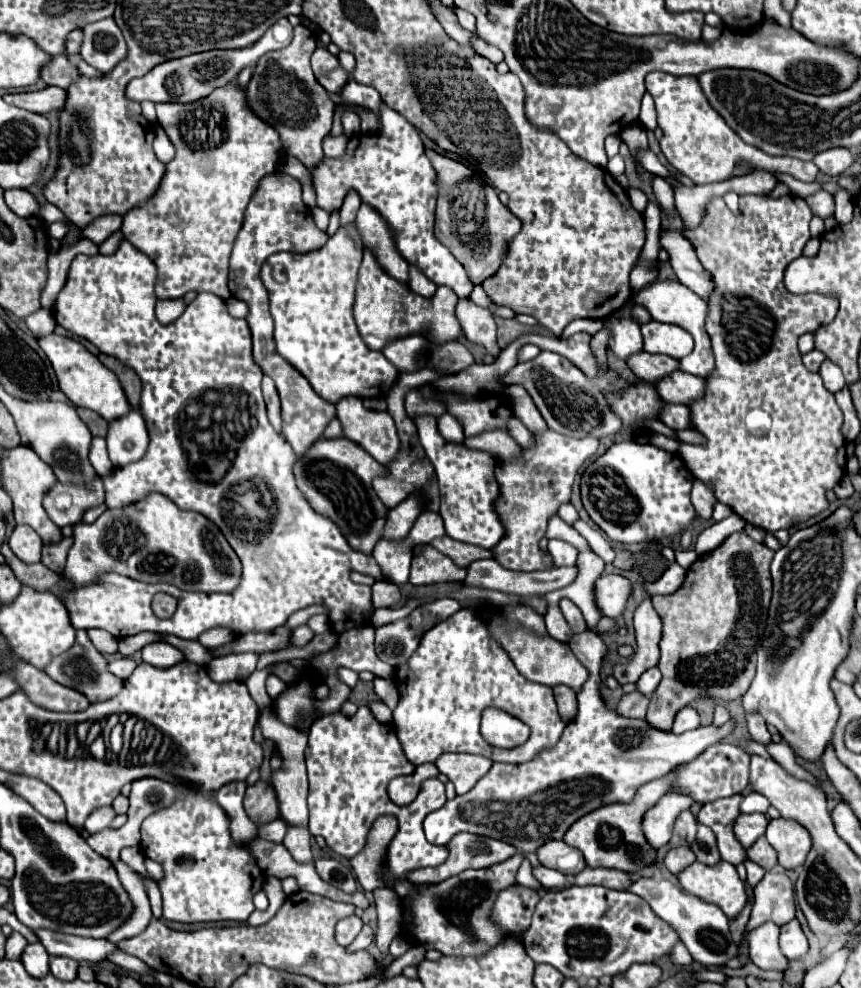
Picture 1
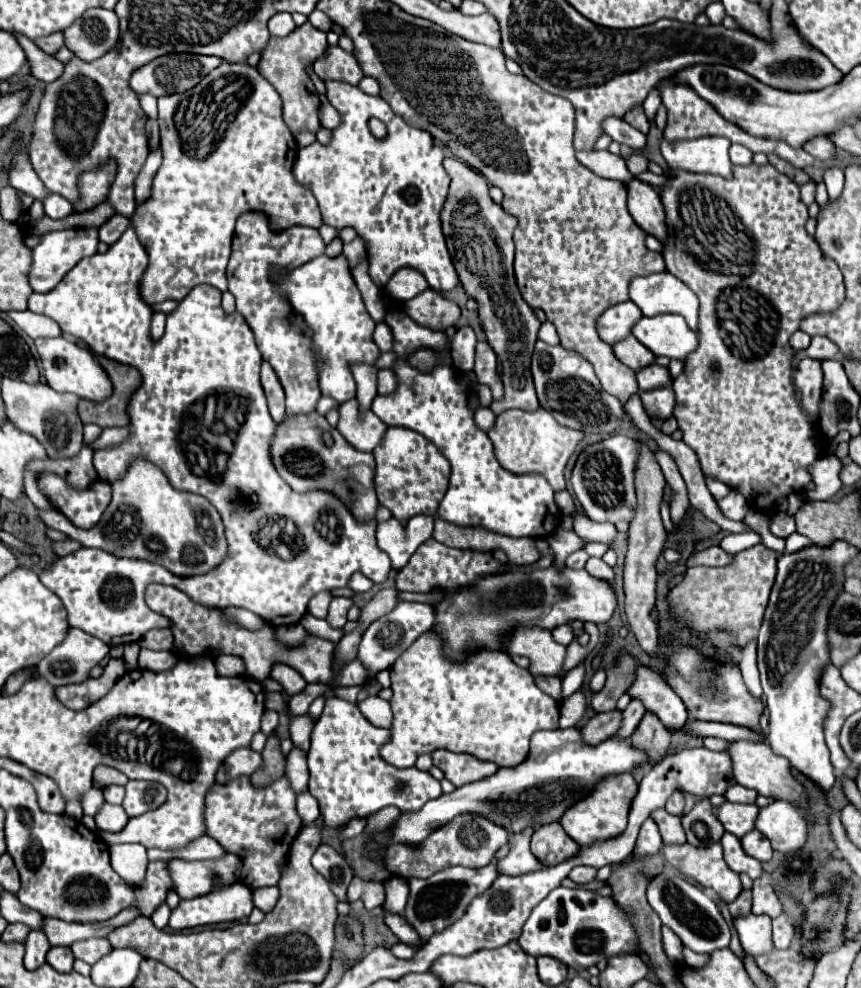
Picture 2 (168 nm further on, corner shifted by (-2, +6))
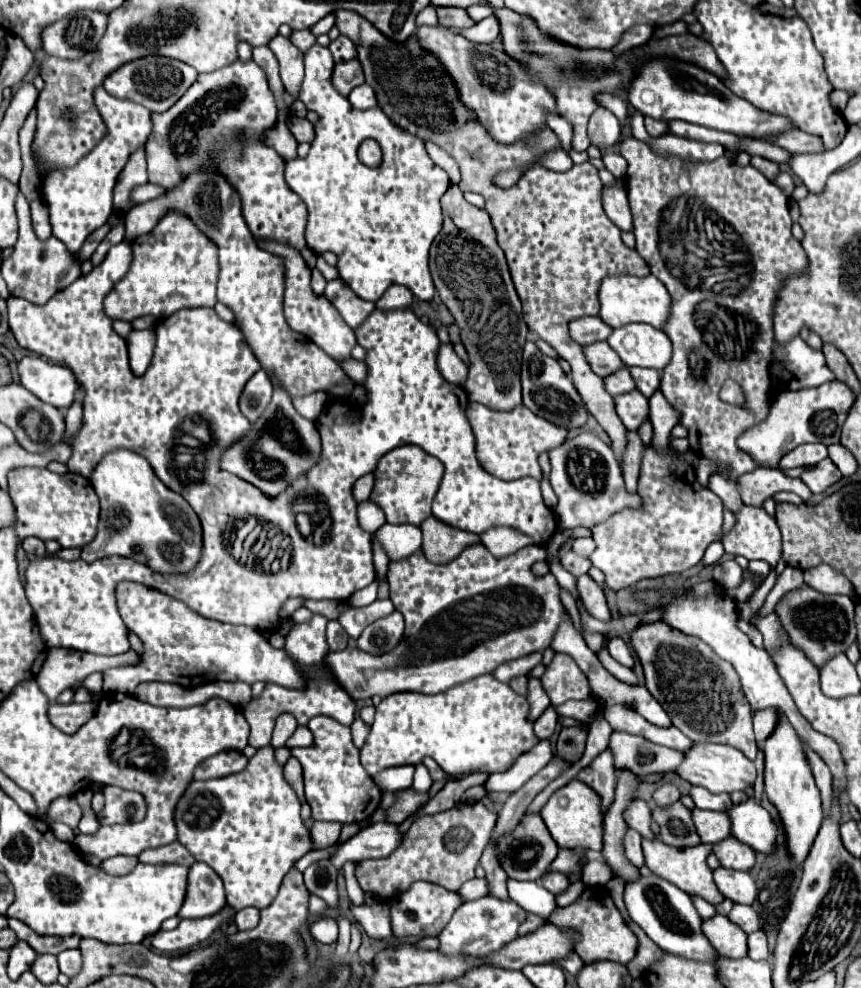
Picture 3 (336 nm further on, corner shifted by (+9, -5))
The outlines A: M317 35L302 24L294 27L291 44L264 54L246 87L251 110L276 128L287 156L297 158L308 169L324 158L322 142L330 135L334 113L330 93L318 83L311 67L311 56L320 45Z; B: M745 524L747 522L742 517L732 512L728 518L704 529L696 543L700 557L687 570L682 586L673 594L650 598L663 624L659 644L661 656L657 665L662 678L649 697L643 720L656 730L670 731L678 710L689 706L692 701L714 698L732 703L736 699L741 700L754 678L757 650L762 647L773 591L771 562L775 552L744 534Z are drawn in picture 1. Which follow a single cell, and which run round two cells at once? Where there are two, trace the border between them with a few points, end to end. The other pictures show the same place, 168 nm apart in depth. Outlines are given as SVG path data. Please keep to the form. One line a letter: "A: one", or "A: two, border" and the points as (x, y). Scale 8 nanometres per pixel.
A: one
B: two, border (742, 531), (732, 533), (715, 548), (699, 555)

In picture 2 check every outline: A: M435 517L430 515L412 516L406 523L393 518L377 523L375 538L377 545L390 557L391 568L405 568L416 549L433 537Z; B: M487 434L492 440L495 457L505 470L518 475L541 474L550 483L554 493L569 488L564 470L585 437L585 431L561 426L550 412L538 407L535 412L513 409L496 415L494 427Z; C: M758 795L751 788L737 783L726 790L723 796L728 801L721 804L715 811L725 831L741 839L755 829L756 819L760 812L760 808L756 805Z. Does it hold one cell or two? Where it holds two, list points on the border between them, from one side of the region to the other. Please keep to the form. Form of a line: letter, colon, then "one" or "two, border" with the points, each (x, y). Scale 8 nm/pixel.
A: one
B: one
C: two, border (727, 801), (741, 803), (755, 804)

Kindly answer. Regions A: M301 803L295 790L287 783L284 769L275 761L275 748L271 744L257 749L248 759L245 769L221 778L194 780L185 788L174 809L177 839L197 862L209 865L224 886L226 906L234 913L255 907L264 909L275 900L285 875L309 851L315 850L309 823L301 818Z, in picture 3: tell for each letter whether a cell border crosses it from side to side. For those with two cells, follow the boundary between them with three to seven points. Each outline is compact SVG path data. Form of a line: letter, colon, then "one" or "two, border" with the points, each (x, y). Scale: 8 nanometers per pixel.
A: one

